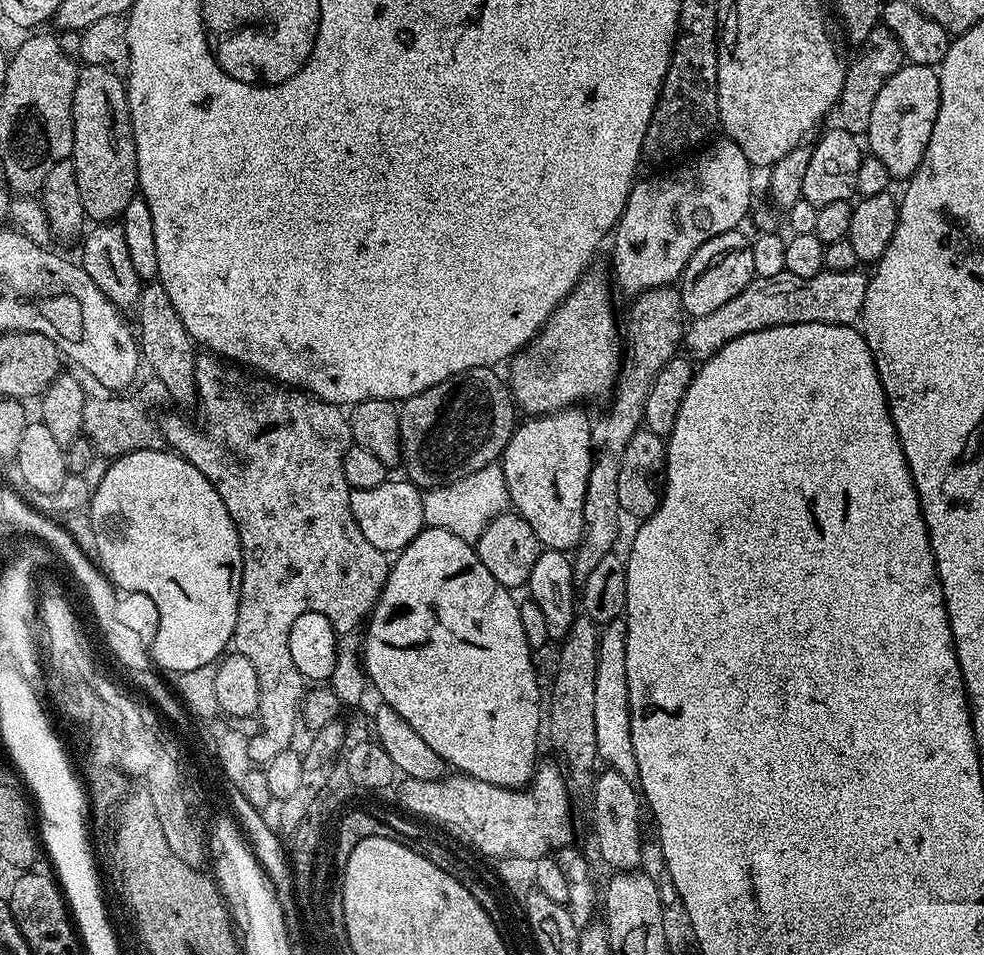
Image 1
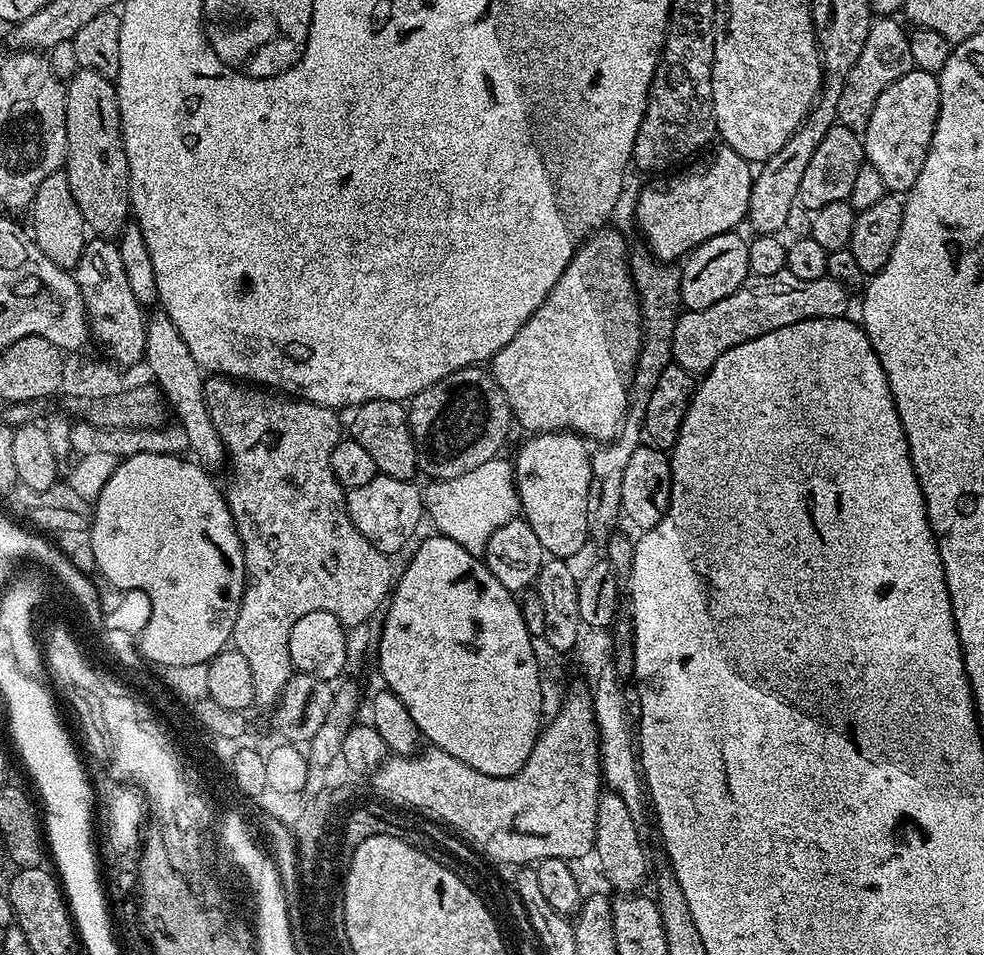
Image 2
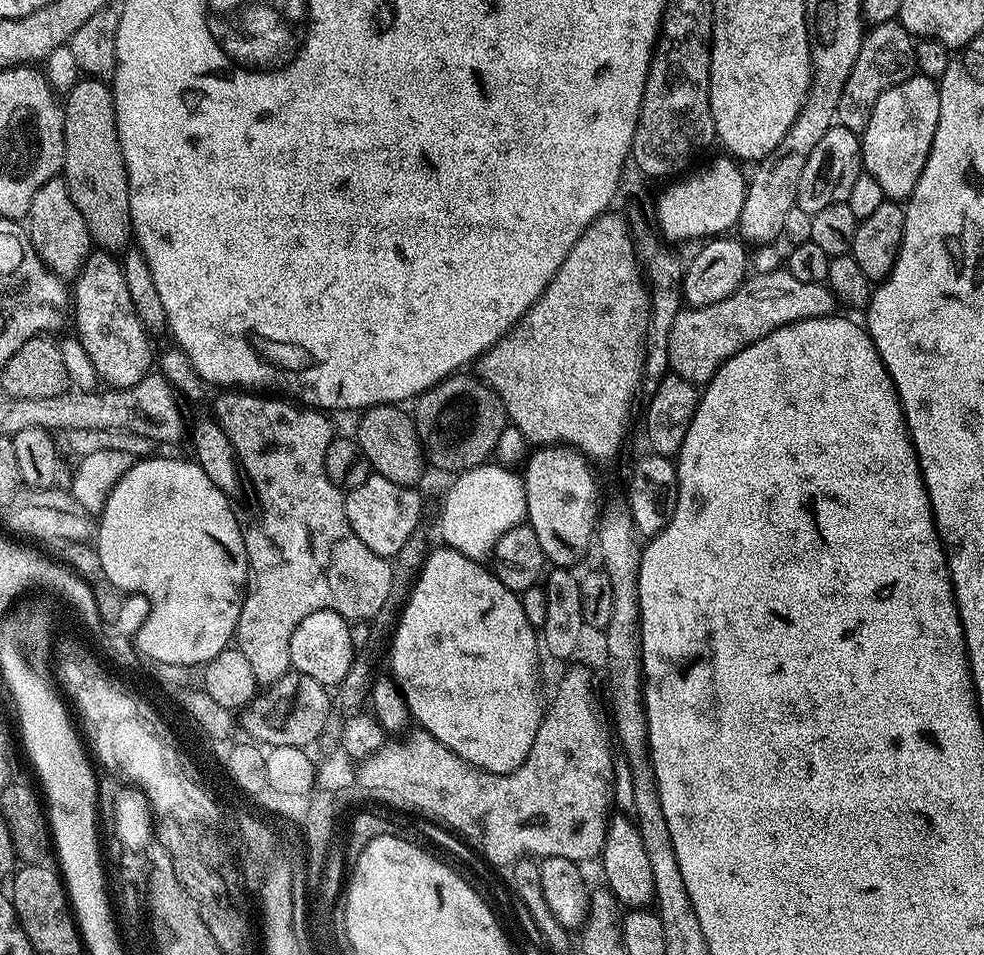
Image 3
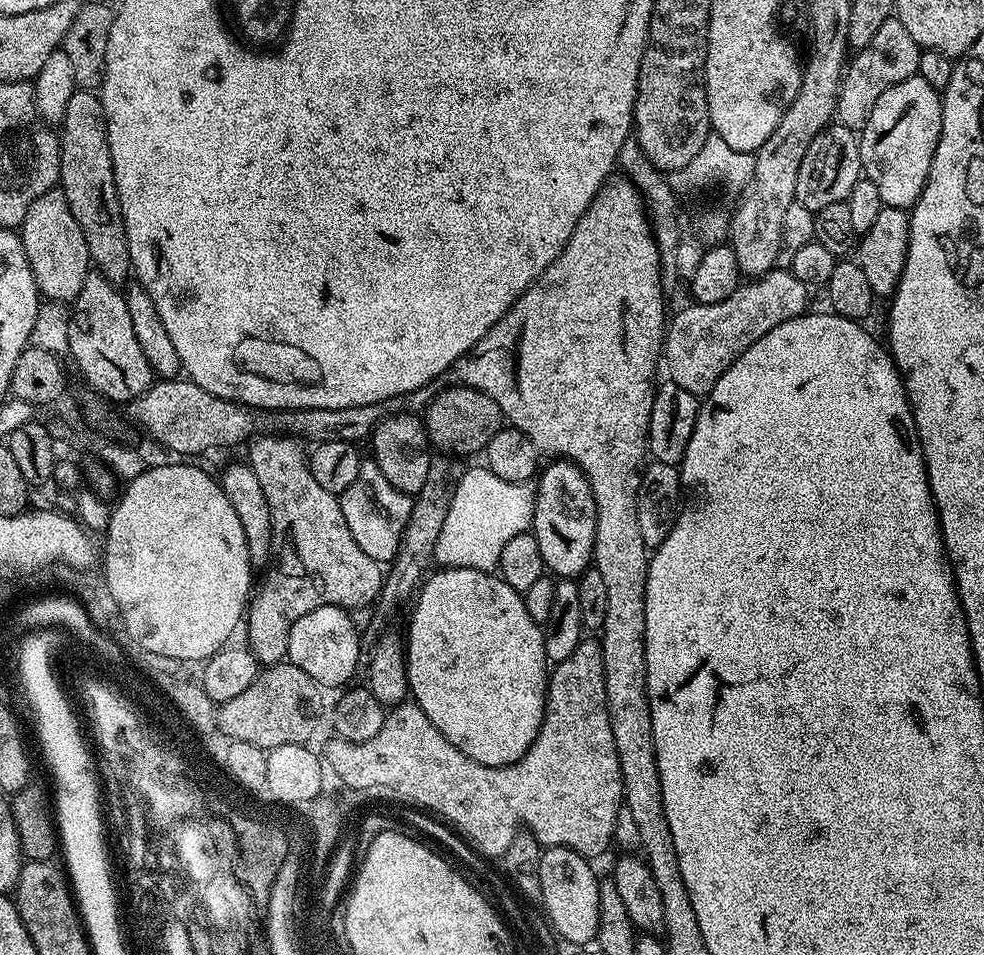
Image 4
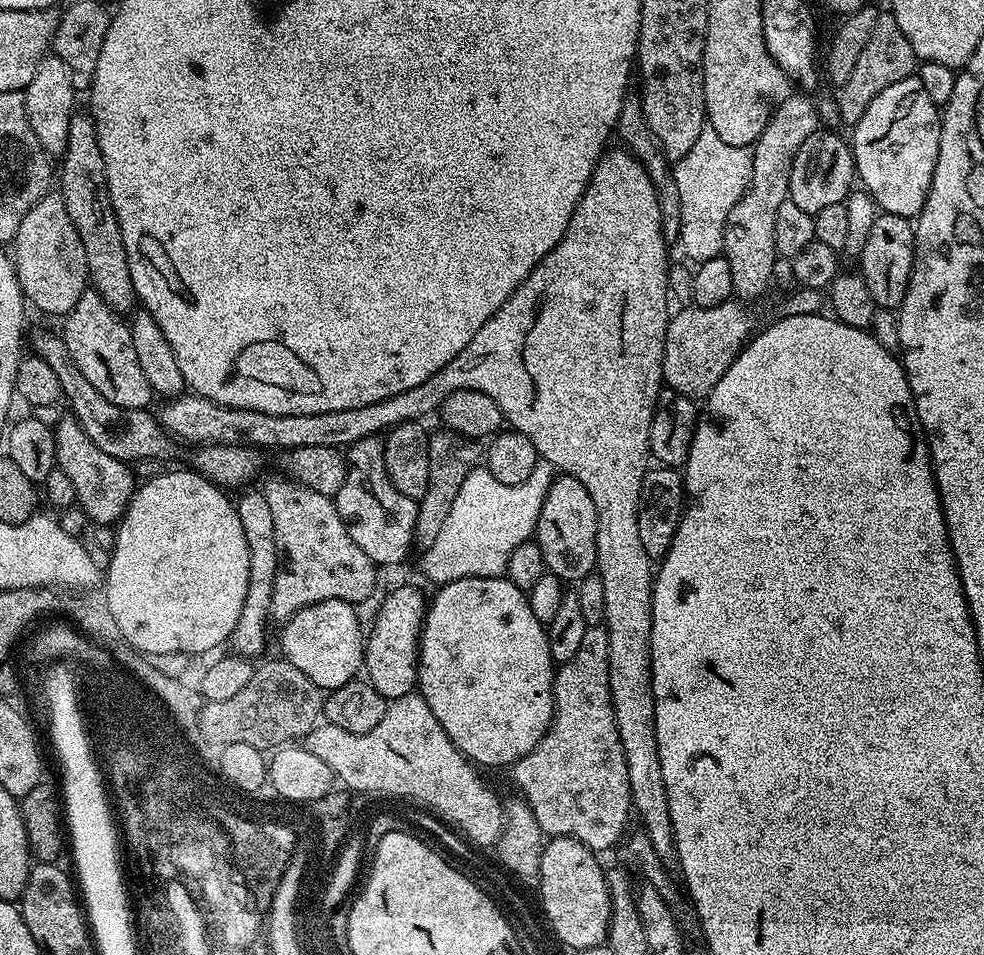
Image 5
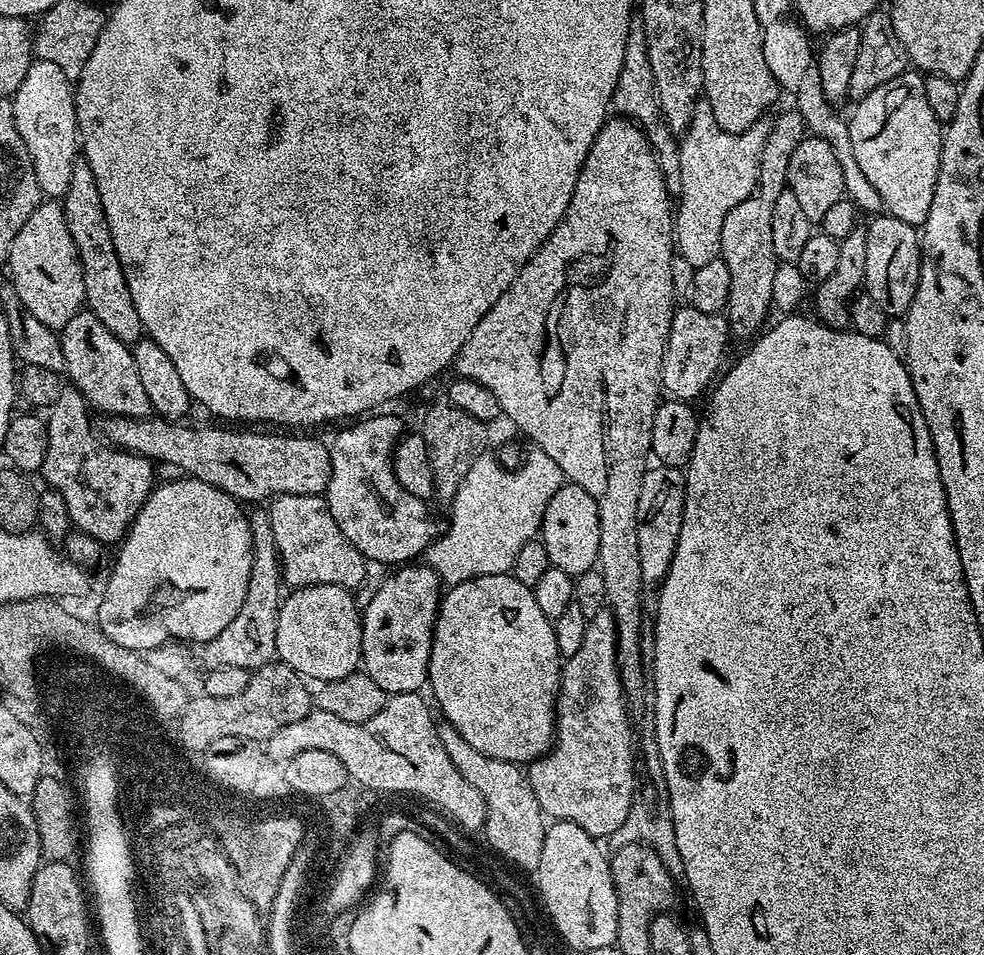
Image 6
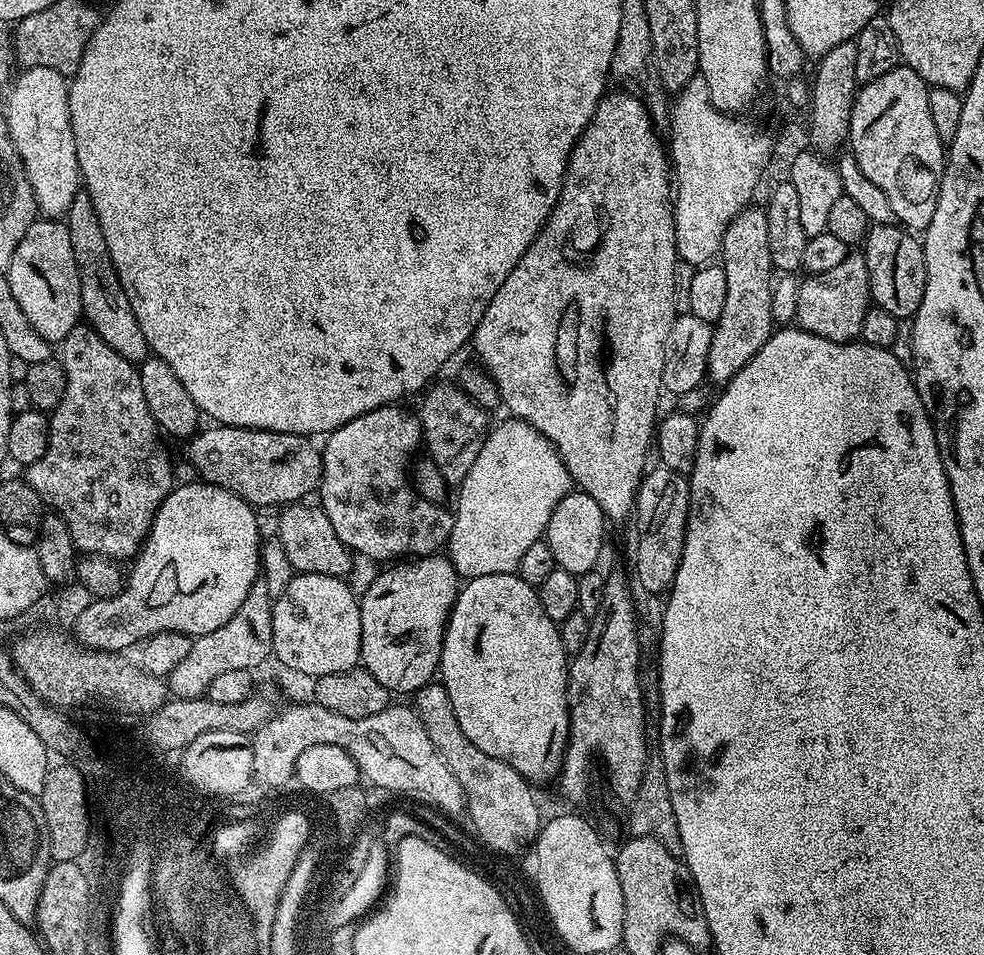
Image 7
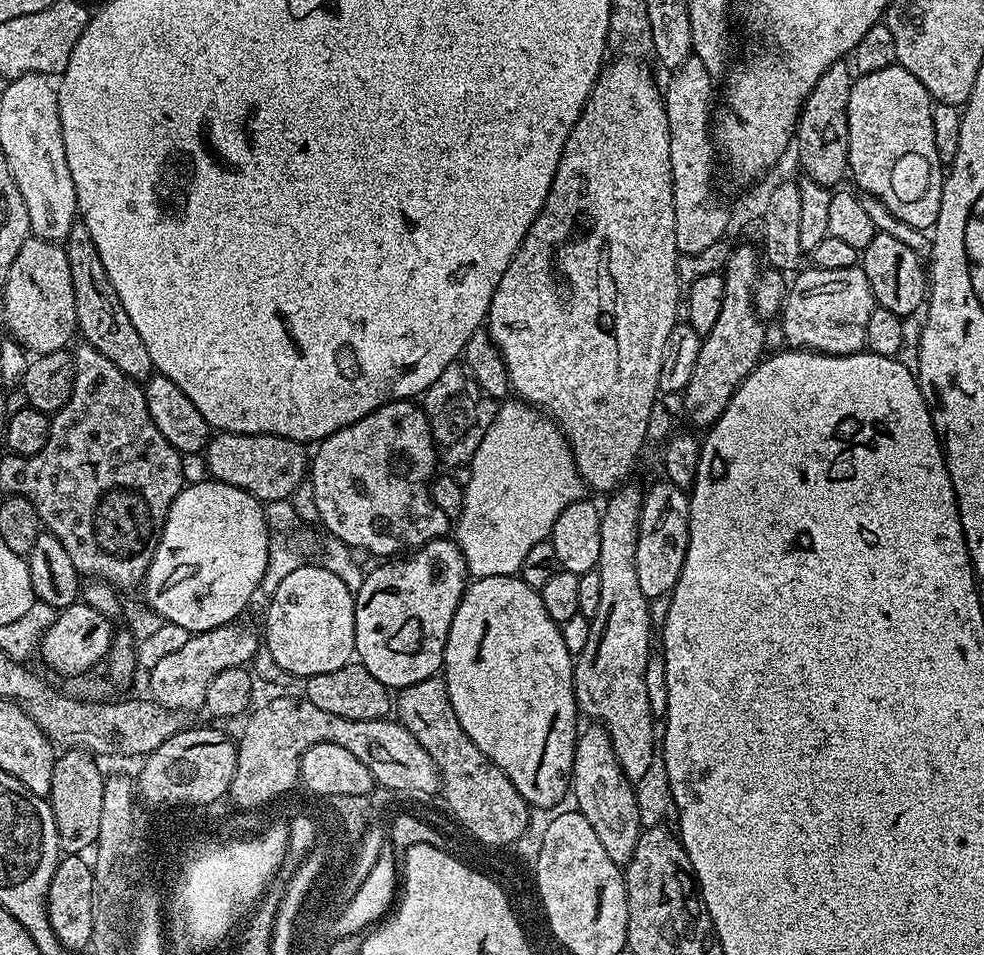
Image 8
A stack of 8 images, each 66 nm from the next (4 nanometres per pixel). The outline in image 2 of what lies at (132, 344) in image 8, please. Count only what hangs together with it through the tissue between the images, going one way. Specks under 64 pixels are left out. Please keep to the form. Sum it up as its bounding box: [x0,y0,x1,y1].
[66,68,130,237]

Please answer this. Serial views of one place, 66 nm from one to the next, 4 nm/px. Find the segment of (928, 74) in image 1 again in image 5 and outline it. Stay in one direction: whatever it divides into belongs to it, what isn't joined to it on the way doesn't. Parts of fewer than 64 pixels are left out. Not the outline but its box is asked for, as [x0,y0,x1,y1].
[850,74,941,218]

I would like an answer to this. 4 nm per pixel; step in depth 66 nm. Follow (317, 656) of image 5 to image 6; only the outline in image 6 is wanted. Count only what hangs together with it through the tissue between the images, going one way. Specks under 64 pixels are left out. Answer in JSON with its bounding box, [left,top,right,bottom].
[276,584,362,682]

